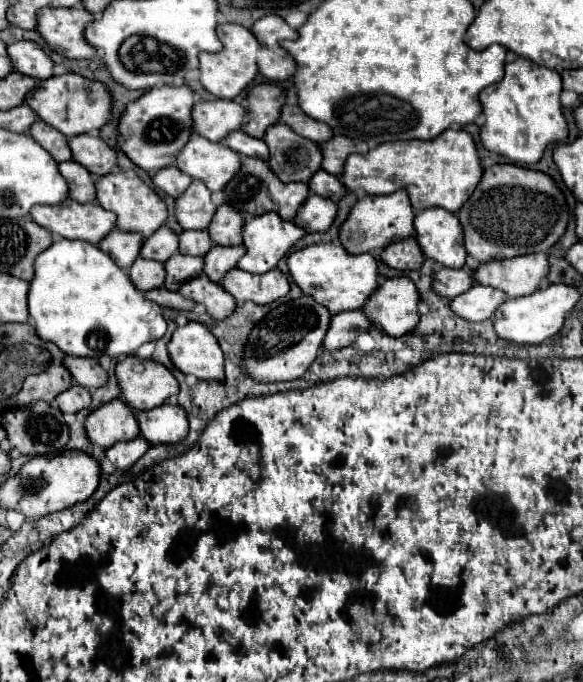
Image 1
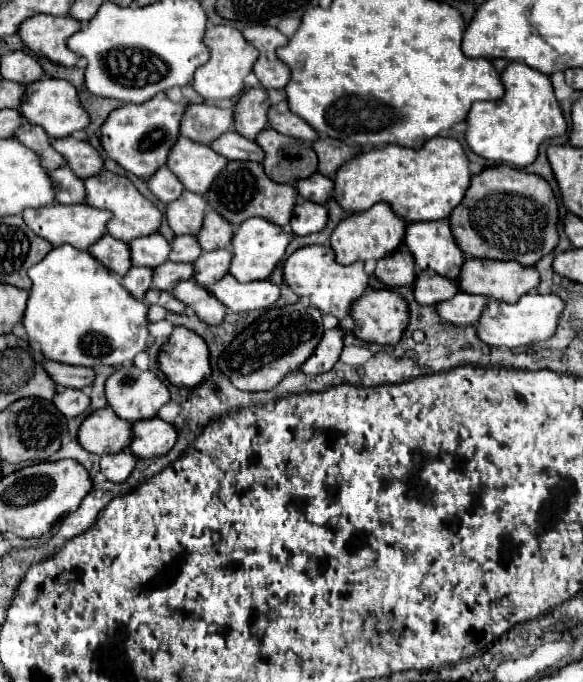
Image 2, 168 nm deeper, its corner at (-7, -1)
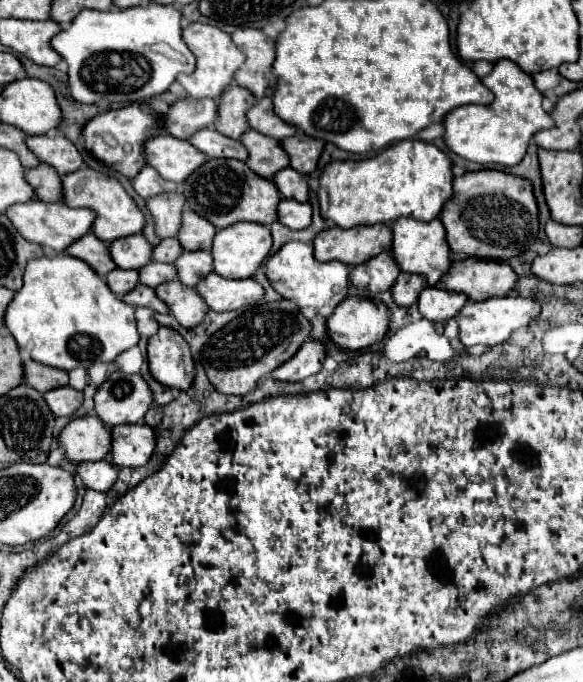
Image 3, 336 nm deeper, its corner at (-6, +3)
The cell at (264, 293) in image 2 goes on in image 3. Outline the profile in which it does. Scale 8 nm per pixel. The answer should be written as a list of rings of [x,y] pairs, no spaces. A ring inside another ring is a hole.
[[[215,272],[207,274],[195,286],[195,292],[205,300],[209,310],[227,312],[255,304],[263,296],[263,288],[253,280],[227,280]]]

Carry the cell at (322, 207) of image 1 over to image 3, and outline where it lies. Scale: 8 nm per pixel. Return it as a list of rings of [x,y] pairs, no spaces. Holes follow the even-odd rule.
[[[283,198],[277,206],[277,216],[279,222],[291,230],[301,230],[311,224],[311,204],[297,202],[297,200],[287,200]]]

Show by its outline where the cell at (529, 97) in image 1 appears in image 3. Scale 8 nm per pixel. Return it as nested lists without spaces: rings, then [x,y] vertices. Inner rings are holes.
[[[511,60],[495,62],[493,70],[485,78],[481,78],[481,82],[495,94],[495,100],[489,106],[469,104],[451,110],[443,118],[445,126],[443,140],[451,152],[469,162],[515,166],[525,156],[531,136],[539,130],[551,128],[553,120],[541,106],[543,96],[535,88],[533,78],[521,72],[515,66],[515,62]]]

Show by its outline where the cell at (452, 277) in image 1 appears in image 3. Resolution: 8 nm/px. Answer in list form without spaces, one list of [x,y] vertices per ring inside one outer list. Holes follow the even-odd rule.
[[[401,272],[391,288],[391,296],[393,302],[399,306],[413,306],[417,302],[419,292],[427,286],[427,282],[423,280],[423,276],[413,276],[407,272]]]

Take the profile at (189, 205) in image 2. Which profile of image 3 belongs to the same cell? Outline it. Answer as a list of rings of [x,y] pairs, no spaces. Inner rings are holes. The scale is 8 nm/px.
[[[159,194],[147,200],[147,210],[155,220],[155,234],[159,238],[177,236],[183,212],[183,194]]]

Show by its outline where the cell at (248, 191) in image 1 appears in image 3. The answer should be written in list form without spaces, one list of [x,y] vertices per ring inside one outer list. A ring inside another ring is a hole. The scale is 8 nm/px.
[[[207,160],[179,186],[179,190],[185,196],[185,208],[203,216],[215,228],[225,228],[235,222],[257,222],[269,226],[277,220],[277,204],[281,200],[279,190],[271,180],[251,172],[241,160]]]

